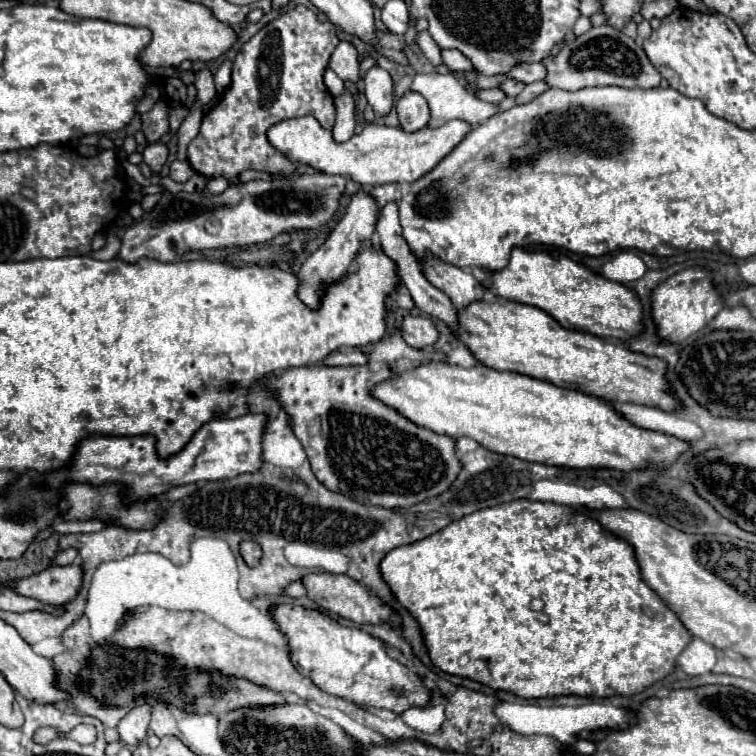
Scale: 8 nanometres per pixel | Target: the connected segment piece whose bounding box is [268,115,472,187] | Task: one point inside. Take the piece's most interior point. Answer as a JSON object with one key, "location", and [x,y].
{"location":[380,154]}

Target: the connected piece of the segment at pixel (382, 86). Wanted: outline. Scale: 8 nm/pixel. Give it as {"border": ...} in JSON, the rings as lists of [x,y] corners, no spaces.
{"border":[[[372,67],[366,77],[364,77],[364,95],[368,99],[368,103],[372,105],[372,109],[384,117],[390,113],[392,103],[394,103],[394,95],[392,95],[392,77],[380,69],[380,67]]]}

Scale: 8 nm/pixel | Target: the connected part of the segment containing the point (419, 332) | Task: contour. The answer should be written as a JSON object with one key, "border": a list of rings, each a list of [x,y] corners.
{"border":[[[406,315],[402,321],[402,337],[410,347],[424,349],[426,345],[434,345],[438,341],[438,329],[428,317]]]}

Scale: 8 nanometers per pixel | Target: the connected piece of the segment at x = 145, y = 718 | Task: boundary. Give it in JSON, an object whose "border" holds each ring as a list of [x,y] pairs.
{"border":[[[142,703],[130,709],[130,713],[118,723],[118,735],[122,745],[136,747],[146,739],[150,713],[152,713],[152,707],[148,703]]]}

